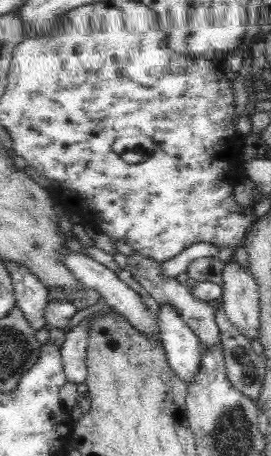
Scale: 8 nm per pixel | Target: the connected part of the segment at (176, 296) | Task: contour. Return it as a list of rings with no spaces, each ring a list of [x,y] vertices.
[[[134,253],[133,258],[128,258],[129,264],[127,269],[130,272],[134,271],[132,267],[135,262],[139,263],[139,283],[144,287],[156,301],[161,305],[167,305],[171,307],[180,316],[180,319],[184,322],[186,327],[189,327],[198,337],[199,343],[207,351],[216,348],[217,345],[222,344],[222,331],[218,327],[215,318],[214,306],[210,305],[210,302],[200,301],[196,299],[194,295],[191,295],[187,286],[182,286],[175,279],[163,279],[163,275],[159,275],[159,265],[154,259],[144,259],[142,255]]]

